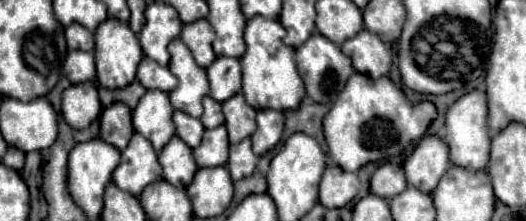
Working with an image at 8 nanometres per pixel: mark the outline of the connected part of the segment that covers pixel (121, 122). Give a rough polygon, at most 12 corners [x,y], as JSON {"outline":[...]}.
{"outline":[[131,109],[101,113],[101,139],[123,151],[133,135]]}

